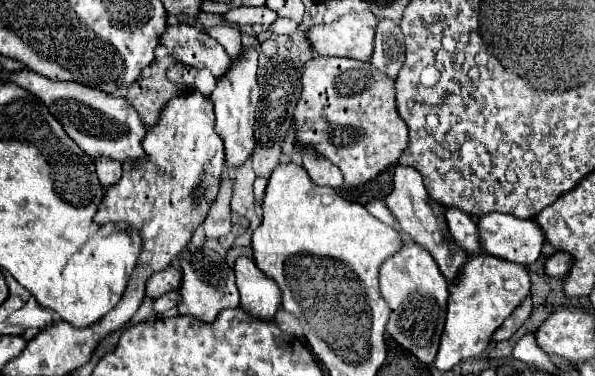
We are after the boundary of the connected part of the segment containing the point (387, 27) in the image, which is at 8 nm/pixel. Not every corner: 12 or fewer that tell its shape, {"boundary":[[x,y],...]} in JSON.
{"boundary":[[389,18],[375,28],[371,64],[397,78],[405,62],[399,24]]}

